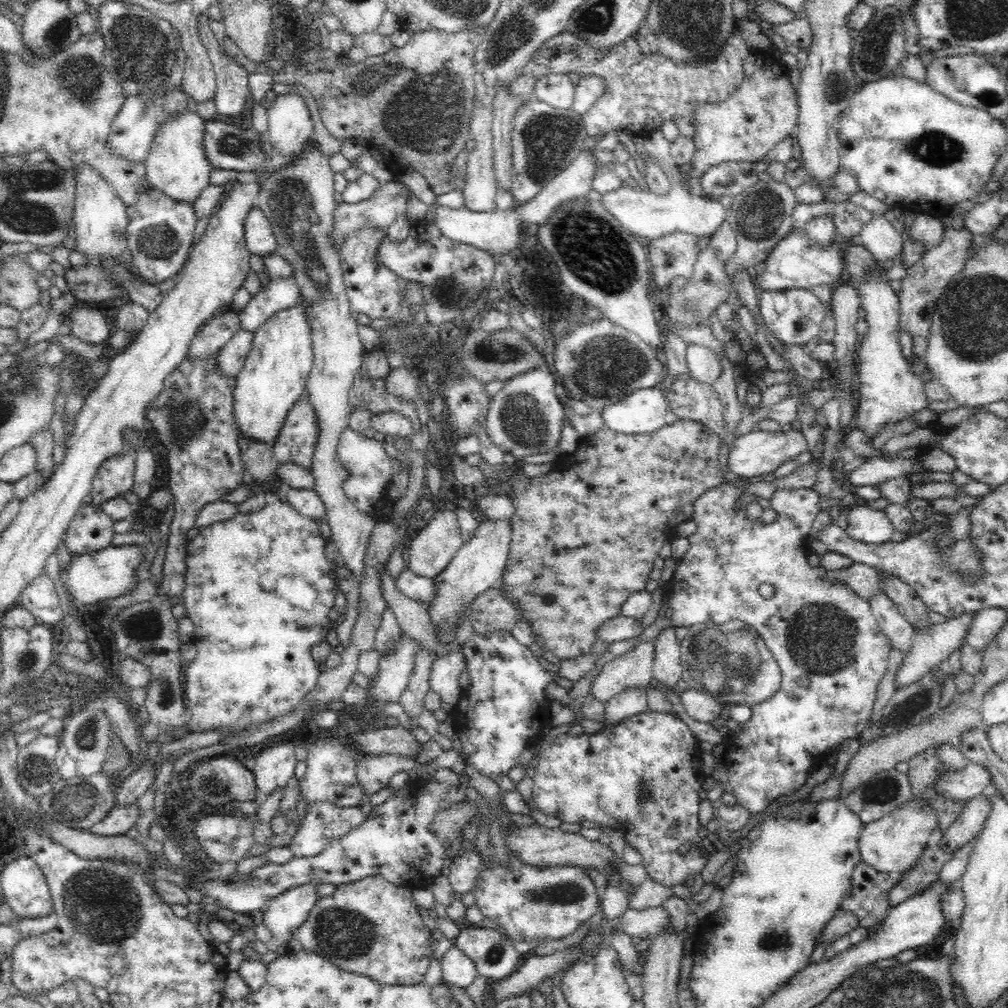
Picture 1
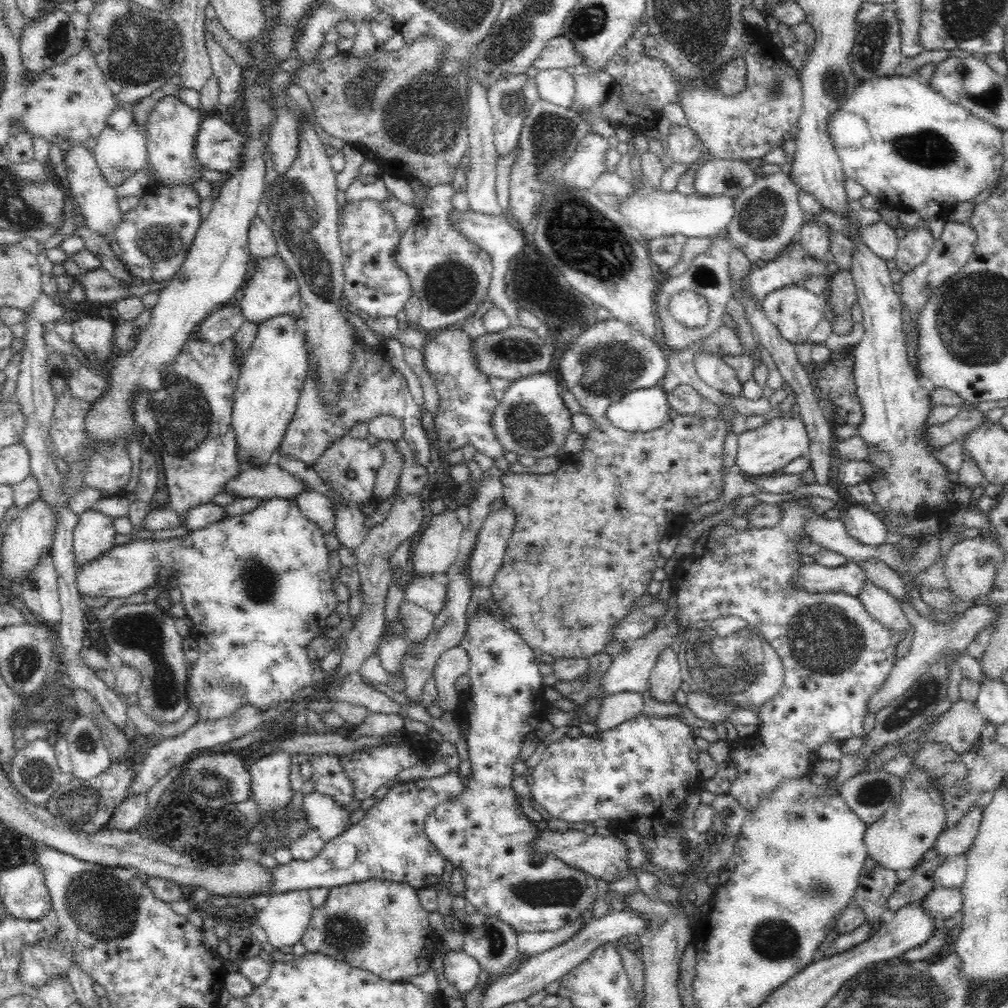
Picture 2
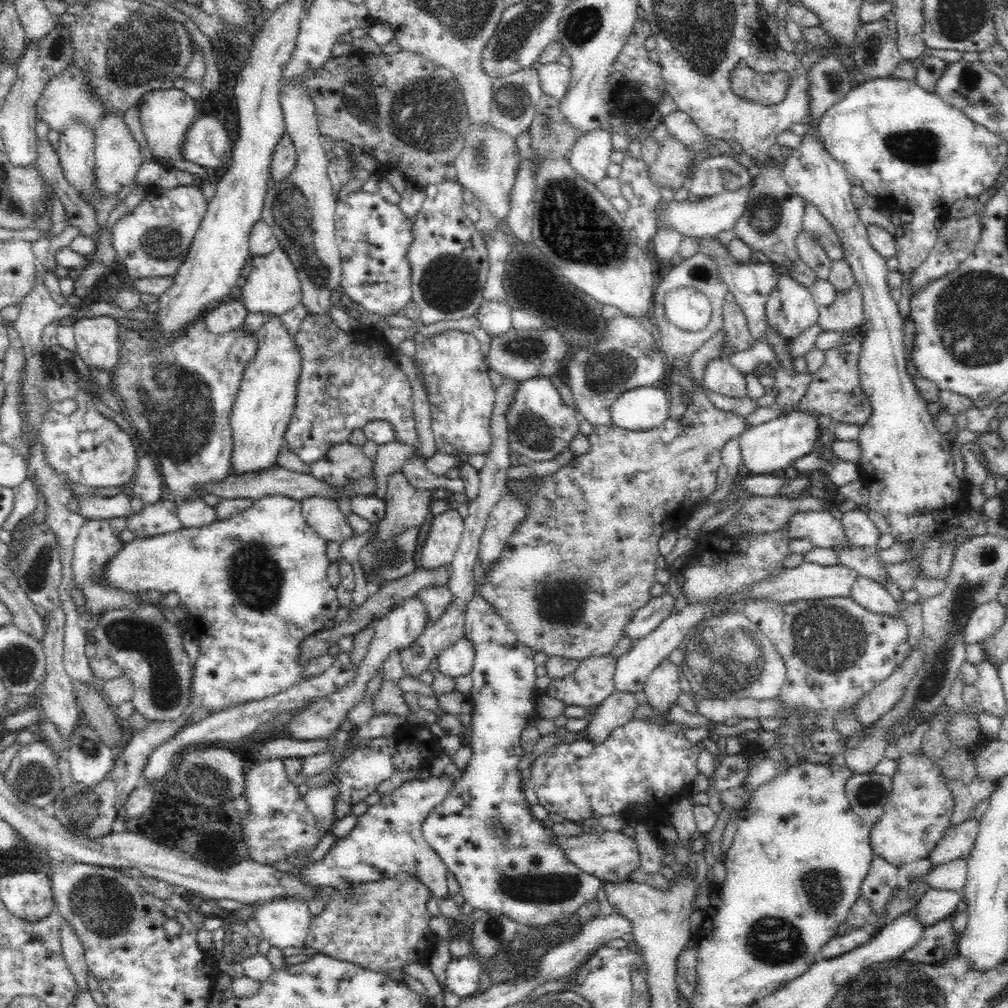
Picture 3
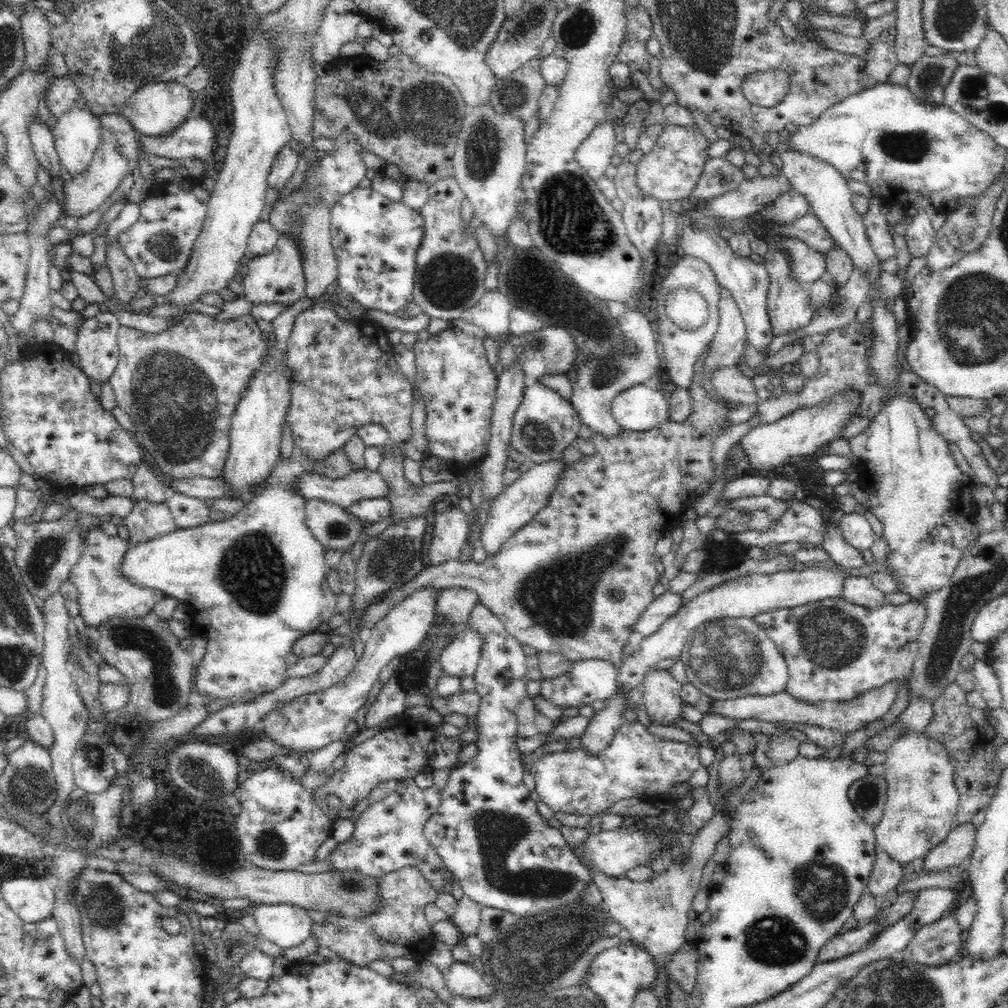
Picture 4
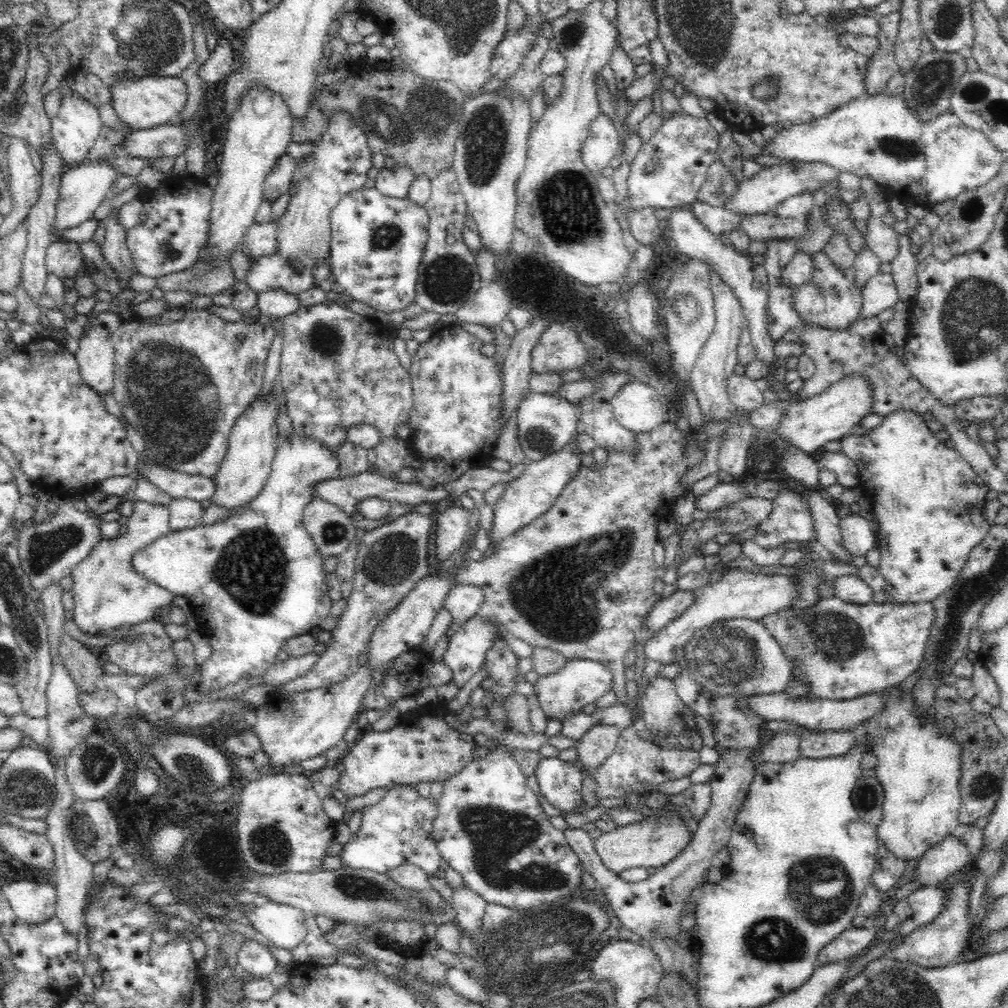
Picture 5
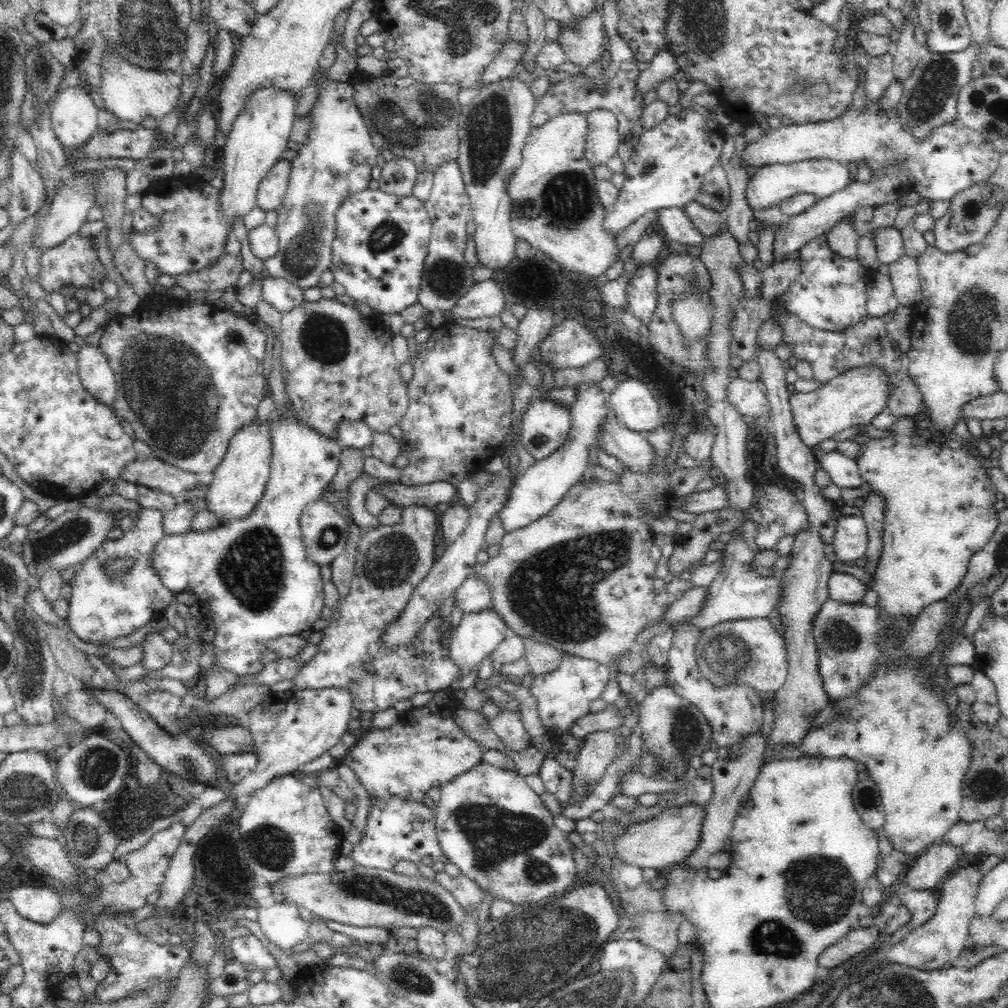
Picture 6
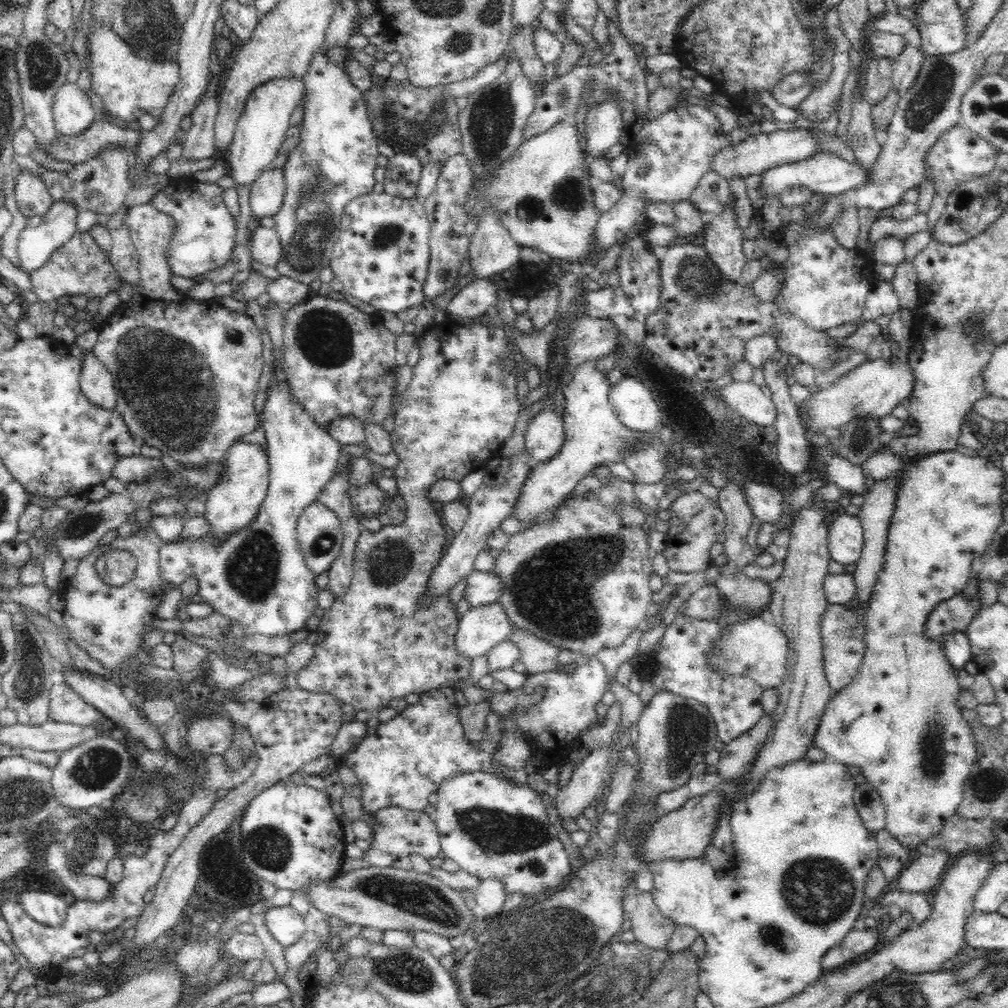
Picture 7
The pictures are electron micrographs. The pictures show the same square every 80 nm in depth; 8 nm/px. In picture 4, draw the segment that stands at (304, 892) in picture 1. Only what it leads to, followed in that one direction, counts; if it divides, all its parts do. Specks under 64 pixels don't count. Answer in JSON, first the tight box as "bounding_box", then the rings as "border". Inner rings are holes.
{"bounding_box":[251,904,313,948],"border":[[[259,904],[251,907],[260,938],[268,939],[280,948],[302,944],[312,930],[313,920],[308,910],[293,904]]]}

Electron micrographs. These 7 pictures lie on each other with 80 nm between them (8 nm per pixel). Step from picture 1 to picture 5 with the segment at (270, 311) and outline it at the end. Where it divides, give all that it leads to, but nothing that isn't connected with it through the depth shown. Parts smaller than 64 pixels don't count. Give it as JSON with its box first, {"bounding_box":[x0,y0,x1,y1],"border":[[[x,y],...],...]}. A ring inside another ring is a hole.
{"bounding_box":[246,111,372,296],"border":[[[338,111],[328,121],[320,140],[315,141],[316,146],[302,161],[297,164],[290,189],[290,200],[285,213],[277,222],[277,244],[275,252],[269,256],[253,259],[248,268],[246,284],[257,296],[268,290],[282,290],[285,294],[300,293],[313,288],[313,271],[321,261],[329,260],[330,253],[330,212],[339,203],[339,200],[348,192],[362,188],[368,180],[368,170],[372,168],[370,156],[372,151],[368,147],[364,131],[354,124],[350,113]]]}

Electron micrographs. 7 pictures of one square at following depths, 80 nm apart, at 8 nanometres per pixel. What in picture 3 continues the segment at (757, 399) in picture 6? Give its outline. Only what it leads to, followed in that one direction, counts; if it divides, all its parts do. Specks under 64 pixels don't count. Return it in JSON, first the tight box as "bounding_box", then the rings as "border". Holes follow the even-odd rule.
{"bounding_box":[702,356,747,397],"border":[[[716,356],[706,362],[702,378],[708,389],[732,397],[747,397],[745,376],[727,360]]]}

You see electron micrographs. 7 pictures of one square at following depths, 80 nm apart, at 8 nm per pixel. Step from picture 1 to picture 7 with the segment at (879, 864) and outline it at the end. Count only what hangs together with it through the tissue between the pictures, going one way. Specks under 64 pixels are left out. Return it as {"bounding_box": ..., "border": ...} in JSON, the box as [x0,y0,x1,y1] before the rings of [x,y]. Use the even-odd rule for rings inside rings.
{"bounding_box":[813,445,1007,849],"border":[[[889,445],[881,446],[877,451],[873,452],[862,464],[860,464],[862,473],[865,477],[874,479],[874,482],[887,481],[888,479],[898,479],[898,490],[896,490],[896,502],[894,502],[894,512],[890,518],[890,526],[888,526],[887,544],[884,552],[884,562],[876,584],[869,600],[867,610],[867,625],[865,628],[865,653],[862,659],[857,675],[854,680],[843,688],[839,693],[834,694],[826,705],[822,720],[818,726],[818,730],[813,739],[813,747],[818,748],[826,756],[832,757],[837,762],[844,763],[848,767],[858,767],[862,769],[862,774],[866,781],[872,784],[872,787],[880,793],[882,803],[886,810],[885,829],[896,837],[900,845],[908,849],[922,849],[927,841],[927,838],[937,835],[946,822],[950,822],[957,815],[957,809],[963,802],[962,786],[967,780],[972,764],[975,764],[976,757],[976,740],[972,733],[972,727],[968,721],[962,717],[960,706],[957,698],[960,694],[961,686],[956,681],[956,669],[946,661],[944,649],[940,647],[938,638],[926,639],[924,637],[924,624],[926,618],[930,614],[930,610],[942,602],[956,595],[956,592],[962,590],[964,585],[970,579],[971,561],[976,556],[982,556],[982,553],[994,539],[997,528],[1003,523],[1002,510],[1005,503],[1000,499],[1002,494],[1002,482],[1007,476],[1001,468],[992,465],[989,457],[971,457],[960,452],[949,452],[948,450],[940,450],[934,454],[924,454],[918,458],[903,458],[899,454],[895,454]]]}

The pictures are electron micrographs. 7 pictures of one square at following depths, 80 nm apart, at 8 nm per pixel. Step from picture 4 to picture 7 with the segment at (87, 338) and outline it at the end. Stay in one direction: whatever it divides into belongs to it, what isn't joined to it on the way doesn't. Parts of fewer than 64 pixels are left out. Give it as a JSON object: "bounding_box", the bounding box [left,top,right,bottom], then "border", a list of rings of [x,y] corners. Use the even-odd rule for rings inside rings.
{"bounding_box":[79,351,117,410],"border":[[[93,351],[84,352],[79,379],[81,390],[90,403],[108,410],[115,408],[117,392],[114,376]]]}

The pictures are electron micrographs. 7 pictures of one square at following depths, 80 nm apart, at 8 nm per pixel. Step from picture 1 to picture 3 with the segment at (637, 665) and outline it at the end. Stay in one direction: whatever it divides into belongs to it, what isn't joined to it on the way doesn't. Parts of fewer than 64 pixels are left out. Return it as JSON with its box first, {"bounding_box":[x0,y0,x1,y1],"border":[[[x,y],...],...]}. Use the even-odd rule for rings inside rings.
{"bounding_box":[612,603,712,693],"border":[[[700,603],[686,605],[682,611],[668,615],[650,634],[633,641],[630,649],[619,656],[616,660],[616,668],[612,674],[614,688],[616,691],[636,693],[642,691],[646,684],[648,675],[672,652],[674,648],[679,648],[681,640],[692,624],[698,620],[712,617],[712,609]]]}

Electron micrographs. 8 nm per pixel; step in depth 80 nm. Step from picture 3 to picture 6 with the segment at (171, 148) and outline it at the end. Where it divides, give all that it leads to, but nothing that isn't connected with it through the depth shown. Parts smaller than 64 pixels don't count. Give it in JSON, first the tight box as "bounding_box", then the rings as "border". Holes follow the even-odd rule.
{"bounding_box":[99,51,183,125],"border":[[[112,51],[109,53],[104,60],[99,93],[107,110],[118,120],[128,120],[142,125],[142,121],[147,117],[159,121],[177,107],[183,83],[181,73],[137,68],[129,64],[125,58],[121,58],[116,51],[114,54]]]}

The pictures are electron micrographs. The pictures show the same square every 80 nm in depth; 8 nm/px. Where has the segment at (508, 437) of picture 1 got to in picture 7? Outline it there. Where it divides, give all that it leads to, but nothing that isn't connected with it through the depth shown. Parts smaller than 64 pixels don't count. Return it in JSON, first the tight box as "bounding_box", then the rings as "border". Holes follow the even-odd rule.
{"bounding_box":[525,406,565,462],"border":[[[548,406],[528,420],[525,448],[534,461],[546,462],[560,452],[565,439],[563,417]]]}

